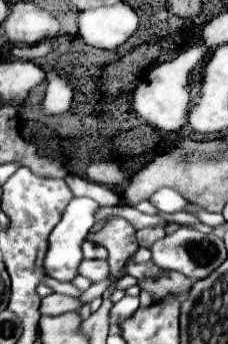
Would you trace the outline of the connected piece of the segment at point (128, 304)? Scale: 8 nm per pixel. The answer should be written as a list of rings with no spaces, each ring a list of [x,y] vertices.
[[[124,296],[120,302],[114,304],[112,308],[112,316],[110,316],[110,324],[118,324],[118,318],[128,318],[132,316],[140,306],[138,296]]]

